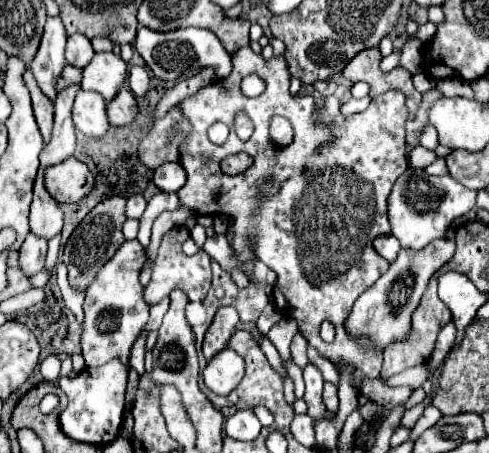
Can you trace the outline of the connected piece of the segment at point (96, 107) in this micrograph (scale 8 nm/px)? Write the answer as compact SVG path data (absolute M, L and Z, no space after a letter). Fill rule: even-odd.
M79 91L73 103L73 123L81 133L89 137L105 135L109 129L105 99L95 91Z

